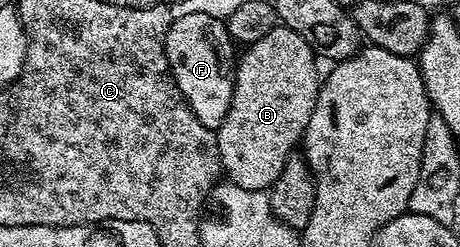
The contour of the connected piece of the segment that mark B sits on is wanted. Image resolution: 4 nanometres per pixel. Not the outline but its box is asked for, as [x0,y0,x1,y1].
[215,23,321,191]

